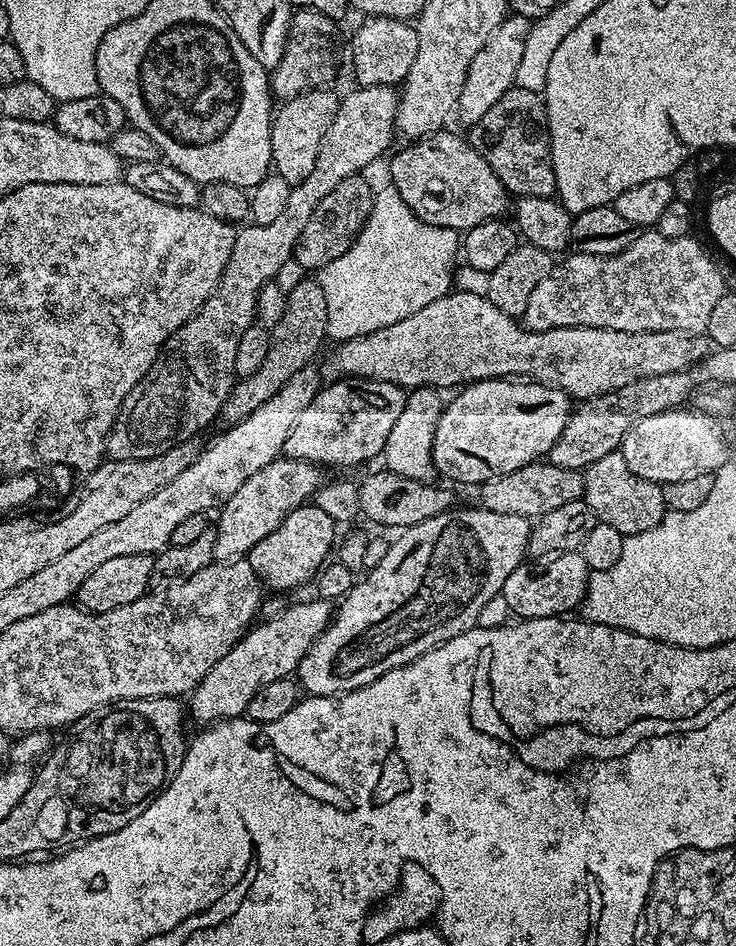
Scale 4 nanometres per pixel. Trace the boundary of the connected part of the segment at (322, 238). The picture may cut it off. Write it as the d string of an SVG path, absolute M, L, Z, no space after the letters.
M357 174L338 182L322 202L310 214L310 222L302 226L302 234L297 238L296 245L292 248L295 263L300 263L304 268L319 270L326 267L334 258L342 258L346 250L356 241L356 235L364 229L368 215L372 209L374 188L368 185L367 175Z

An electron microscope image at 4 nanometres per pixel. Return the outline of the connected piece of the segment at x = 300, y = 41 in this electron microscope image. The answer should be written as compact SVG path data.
M296 10L292 13L292 25L288 27L288 45L282 62L271 73L270 83L277 101L283 102L309 88L331 85L336 72L336 60L332 57L332 43L336 40L337 25L320 12Z

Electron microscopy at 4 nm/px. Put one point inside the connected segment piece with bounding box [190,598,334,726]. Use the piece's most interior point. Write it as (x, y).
(272, 651)

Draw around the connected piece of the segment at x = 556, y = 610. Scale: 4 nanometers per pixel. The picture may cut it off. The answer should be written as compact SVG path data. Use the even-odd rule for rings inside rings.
M577 550L574 552L557 552L543 562L525 562L520 564L506 578L500 595L506 598L506 606L513 617L522 620L563 617L571 608L579 609L588 590L590 569L586 558Z

